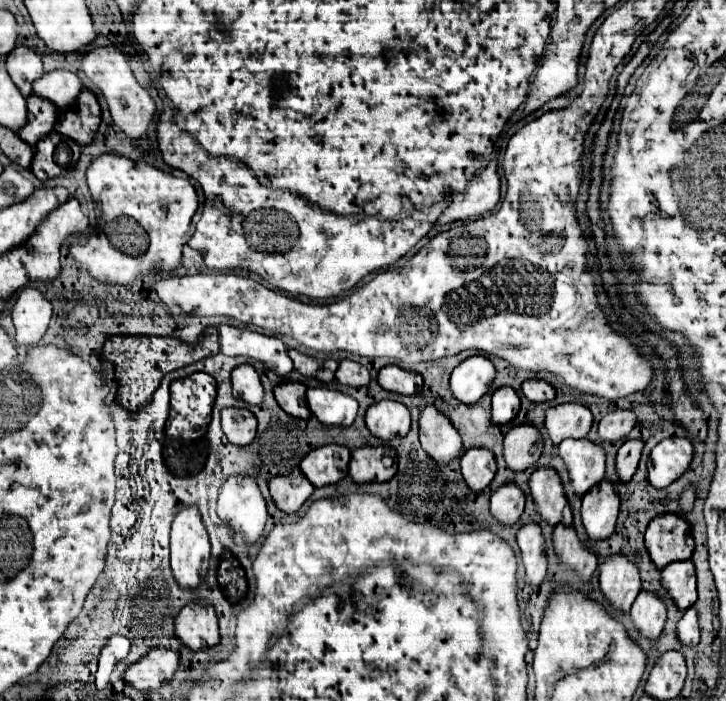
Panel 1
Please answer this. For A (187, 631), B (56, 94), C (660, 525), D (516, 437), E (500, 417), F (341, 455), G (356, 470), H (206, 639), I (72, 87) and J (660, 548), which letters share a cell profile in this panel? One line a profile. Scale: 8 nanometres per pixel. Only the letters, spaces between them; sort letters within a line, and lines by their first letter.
A H
B I
C J
D
E
F
G

